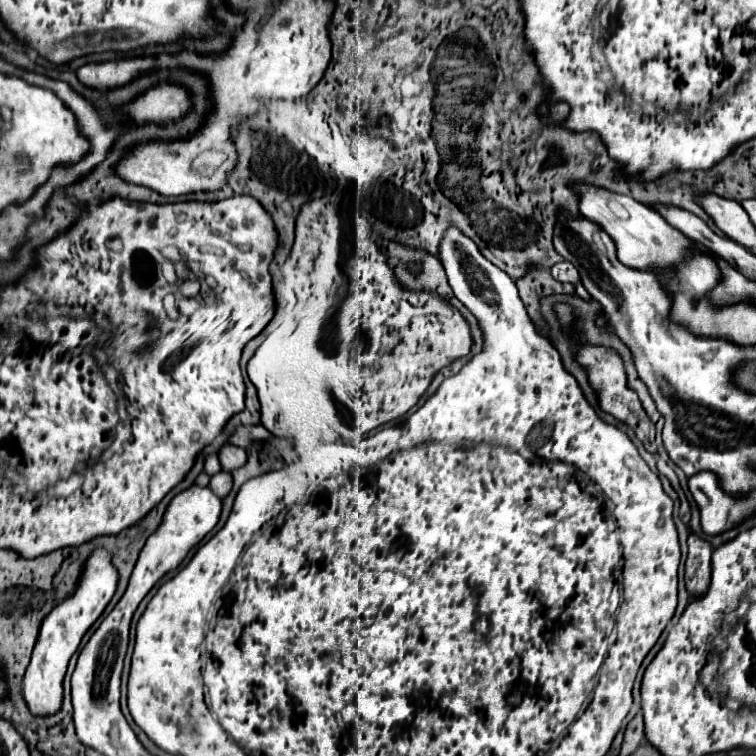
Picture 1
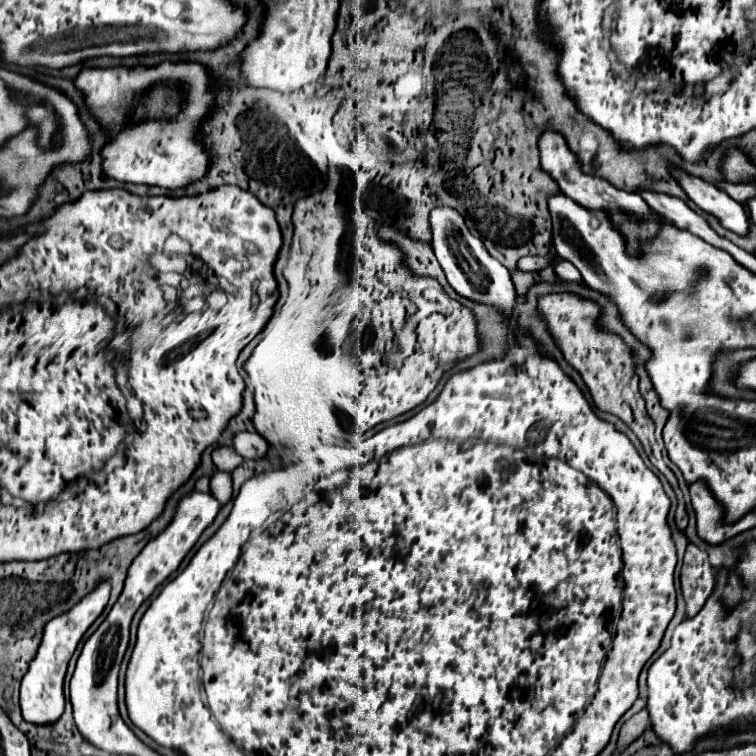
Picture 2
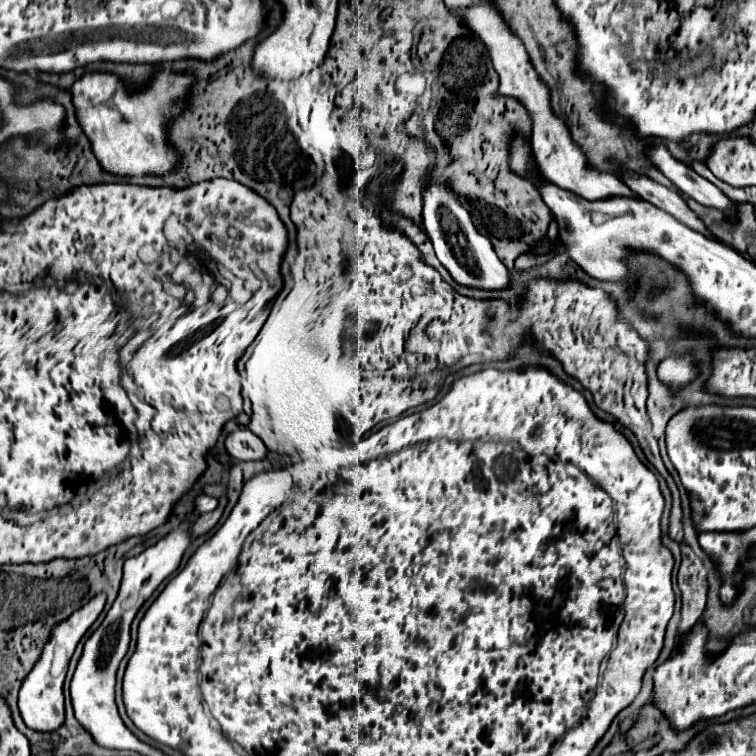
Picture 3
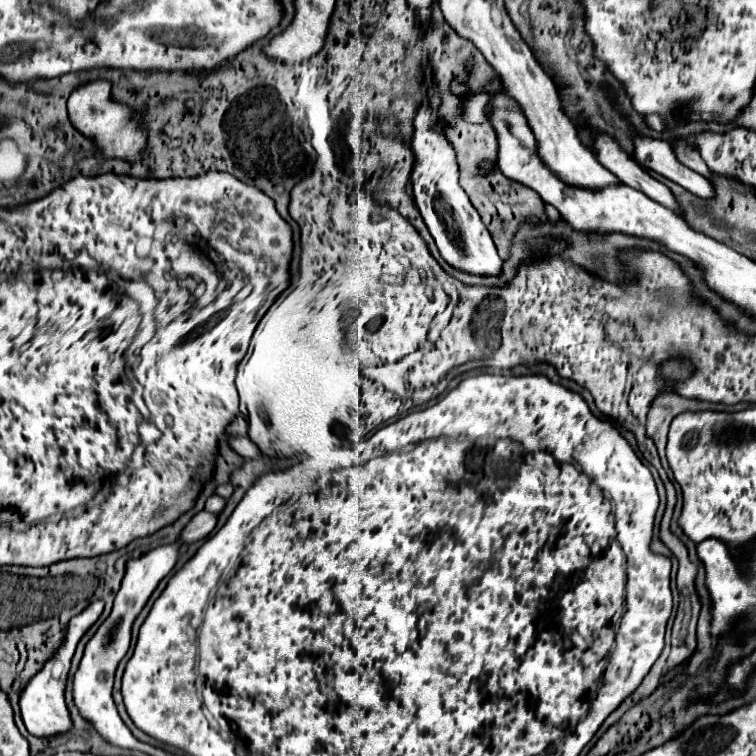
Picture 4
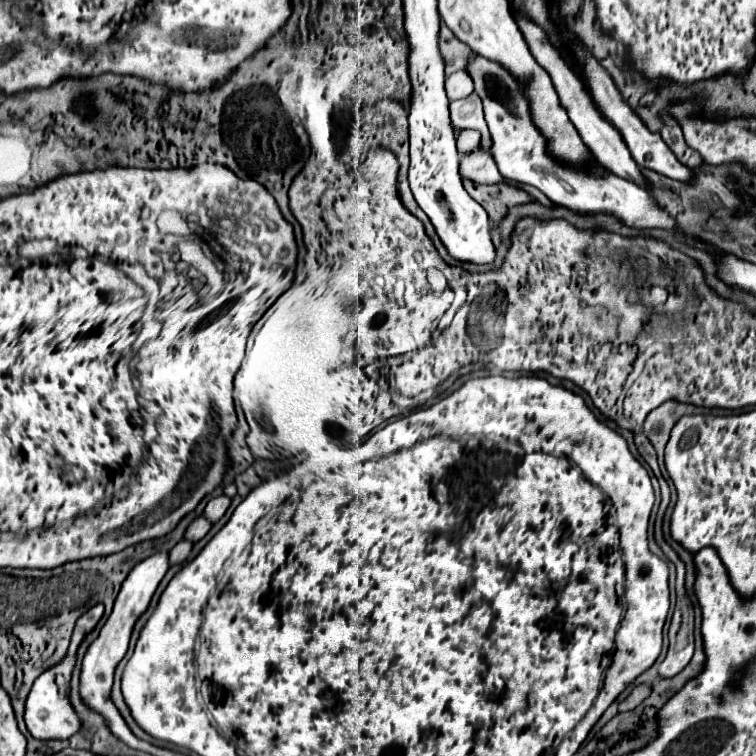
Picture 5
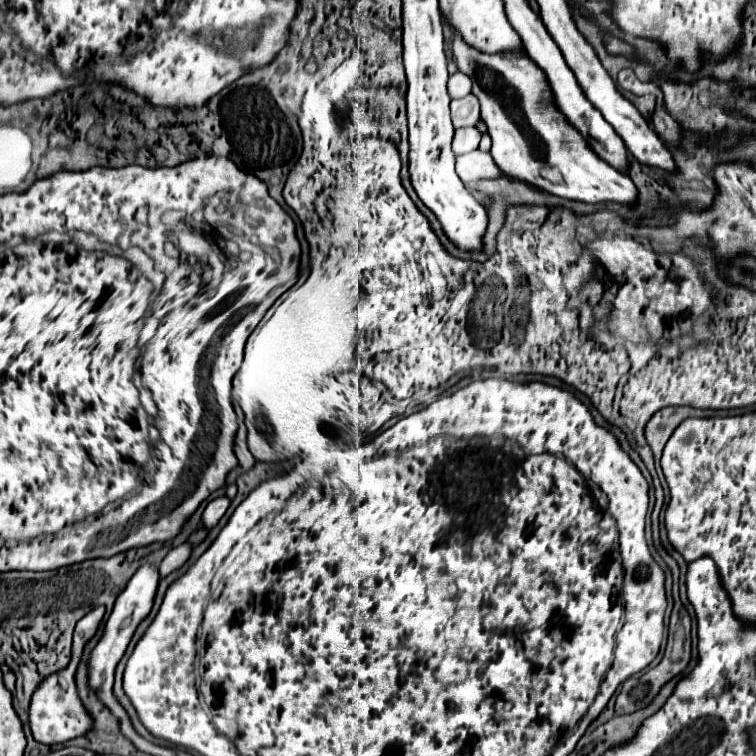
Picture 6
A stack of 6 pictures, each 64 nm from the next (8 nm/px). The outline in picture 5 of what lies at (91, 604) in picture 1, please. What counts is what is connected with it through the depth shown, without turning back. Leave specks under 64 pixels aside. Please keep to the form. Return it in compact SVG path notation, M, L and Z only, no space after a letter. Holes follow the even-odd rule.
M96 604L92 606L88 612L84 612L84 616L80 616L80 620L76 620L76 628L72 632L72 640L70 640L70 648L68 648L68 656L64 656L64 660L60 660L60 664L54 664L52 668L48 668L48 672L42 672L36 680L34 686L28 694L26 700L26 710L24 710L24 722L28 726L28 732L38 738L38 740L62 740L62 738L70 738L72 734L78 732L80 728L80 720L68 700L70 694L70 674L76 662L76 650L82 642L82 638L98 624L98 620L104 614L104 604Z

